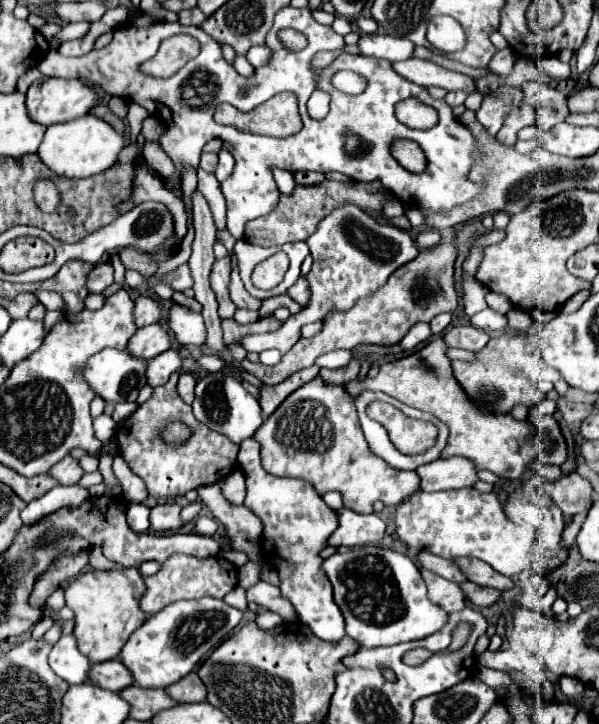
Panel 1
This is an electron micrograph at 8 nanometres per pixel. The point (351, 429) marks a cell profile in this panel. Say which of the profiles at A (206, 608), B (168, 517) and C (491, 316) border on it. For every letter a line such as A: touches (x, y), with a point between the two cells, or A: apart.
A: apart
B: apart
C: apart

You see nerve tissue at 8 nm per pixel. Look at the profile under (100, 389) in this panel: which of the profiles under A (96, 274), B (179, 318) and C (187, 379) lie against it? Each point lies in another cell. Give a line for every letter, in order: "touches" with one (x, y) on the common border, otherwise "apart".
A: apart
B: apart
C: apart

